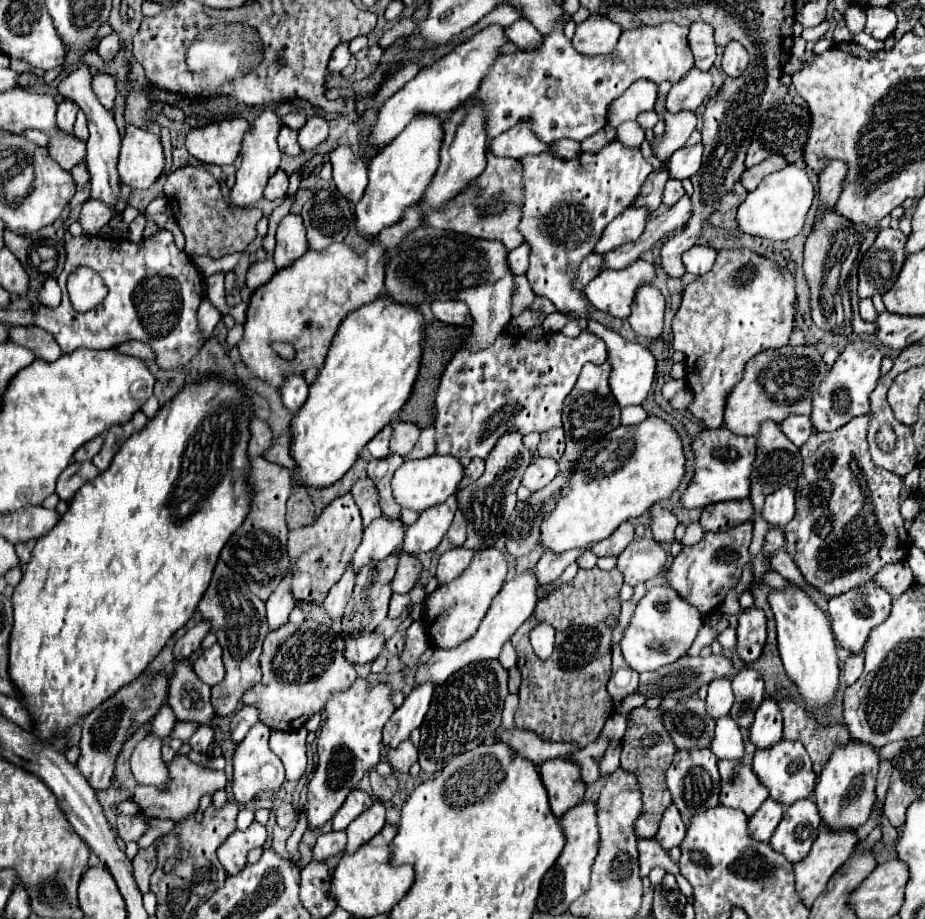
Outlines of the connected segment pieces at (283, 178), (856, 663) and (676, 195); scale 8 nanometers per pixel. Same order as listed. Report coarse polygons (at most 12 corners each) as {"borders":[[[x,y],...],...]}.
{"borders":[[[282,169],[270,177],[264,199],[282,199],[288,175]],[[850,655],[842,677],[846,685],[858,681],[864,669],[862,655]],[[668,179],[662,203],[672,207],[684,195],[682,181]]]}

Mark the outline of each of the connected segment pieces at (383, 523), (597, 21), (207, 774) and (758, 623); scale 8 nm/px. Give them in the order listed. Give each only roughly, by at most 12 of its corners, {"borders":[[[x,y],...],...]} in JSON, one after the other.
{"borders":[[[382,515],[364,529],[354,573],[384,561],[404,539],[400,519]],[[604,15],[576,27],[580,55],[604,55],[616,47],[622,27]],[[178,755],[164,789],[136,785],[130,799],[146,817],[180,821],[206,793],[226,787]],[[758,607],[742,609],[736,651],[754,663],[766,643],[766,617]]]}

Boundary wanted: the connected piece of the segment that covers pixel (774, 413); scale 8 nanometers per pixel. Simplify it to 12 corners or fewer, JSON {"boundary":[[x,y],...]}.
{"boundary":[[816,347],[750,359],[730,389],[724,427],[810,413],[828,367]]}

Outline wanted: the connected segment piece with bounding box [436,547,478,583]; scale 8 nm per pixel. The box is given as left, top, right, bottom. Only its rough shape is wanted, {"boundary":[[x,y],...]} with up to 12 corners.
{"boundary":[[454,547],[438,561],[438,581],[456,579],[478,549]]}

